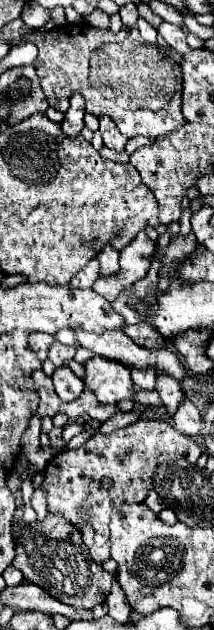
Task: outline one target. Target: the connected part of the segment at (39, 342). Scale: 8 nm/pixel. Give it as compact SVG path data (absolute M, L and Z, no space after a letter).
M34 333L34 335L30 337L28 345L30 345L30 349L38 355L38 359L44 361L44 359L48 357L48 347L52 345L52 337L46 335L46 333Z

